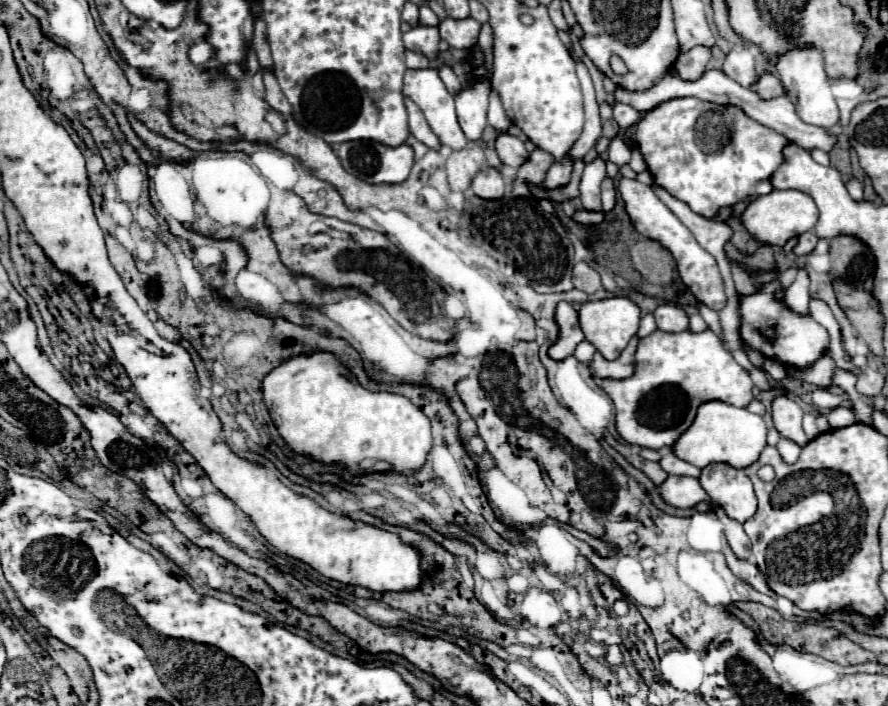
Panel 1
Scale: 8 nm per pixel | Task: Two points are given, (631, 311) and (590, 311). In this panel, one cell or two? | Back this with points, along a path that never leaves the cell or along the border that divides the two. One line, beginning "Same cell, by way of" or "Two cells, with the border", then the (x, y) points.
Same cell, by way of (610, 319)

